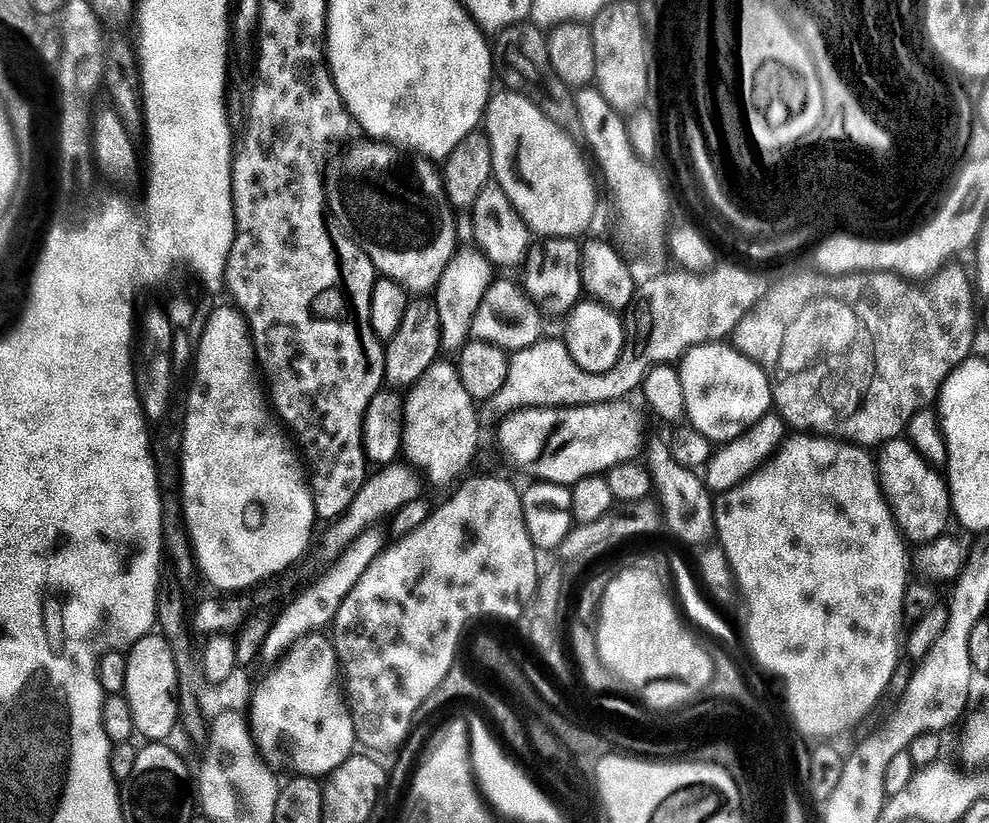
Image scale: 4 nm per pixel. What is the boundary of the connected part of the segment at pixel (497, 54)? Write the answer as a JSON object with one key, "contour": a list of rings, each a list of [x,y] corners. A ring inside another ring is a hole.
{"contour":[[[525,22],[516,24],[507,31],[499,33],[494,40],[494,64],[498,69],[498,76],[504,79],[503,87],[510,92],[527,94],[530,102],[558,126],[567,136],[583,137],[582,120],[576,109],[576,97],[573,89],[554,74],[554,66],[550,62],[548,37],[535,23]],[[496,40],[496,44],[495,44]],[[540,88],[540,92],[538,91]]]}

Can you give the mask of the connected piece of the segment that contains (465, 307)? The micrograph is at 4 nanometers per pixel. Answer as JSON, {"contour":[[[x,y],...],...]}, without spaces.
{"contour":[[[475,247],[457,251],[452,261],[446,266],[442,278],[434,293],[434,307],[440,321],[440,346],[445,353],[459,353],[472,336],[474,314],[482,306],[482,298],[494,279],[494,266],[484,257],[484,253]]]}

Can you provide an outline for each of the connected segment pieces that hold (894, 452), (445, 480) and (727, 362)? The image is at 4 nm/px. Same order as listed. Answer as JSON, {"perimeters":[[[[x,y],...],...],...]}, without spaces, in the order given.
{"perimeters":[[[[907,438],[892,440],[879,449],[878,471],[884,496],[892,508],[896,524],[913,545],[931,544],[949,531],[952,493],[948,491],[945,477],[920,457]]],[[[442,363],[429,366],[407,393],[408,401],[403,401],[402,452],[427,483],[429,480],[436,488],[451,489],[465,475],[463,472],[471,466],[480,448],[480,416],[476,413],[477,401],[462,386],[459,367]]],[[[731,343],[702,344],[690,349],[679,361],[682,395],[686,398],[684,415],[698,434],[723,446],[755,427],[763,416],[773,411],[772,387],[764,370],[746,358]]]]}

